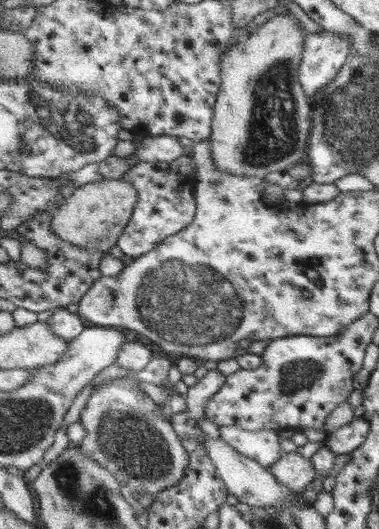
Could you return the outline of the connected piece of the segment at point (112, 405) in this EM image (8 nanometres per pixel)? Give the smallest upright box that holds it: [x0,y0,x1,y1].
[76,380,191,496]

